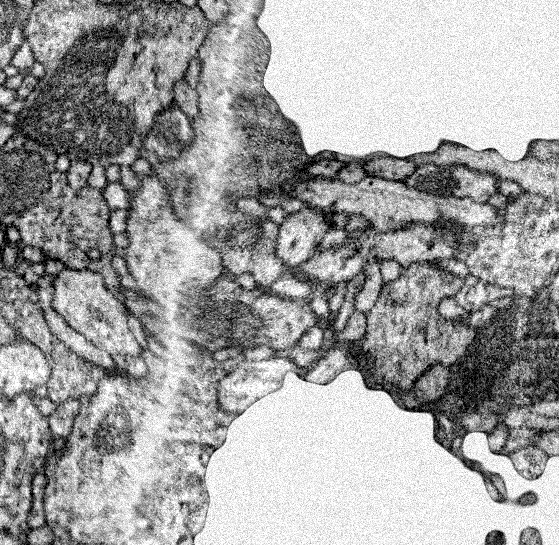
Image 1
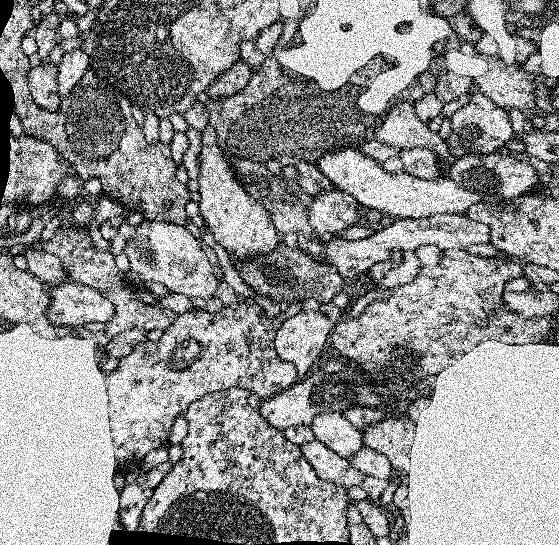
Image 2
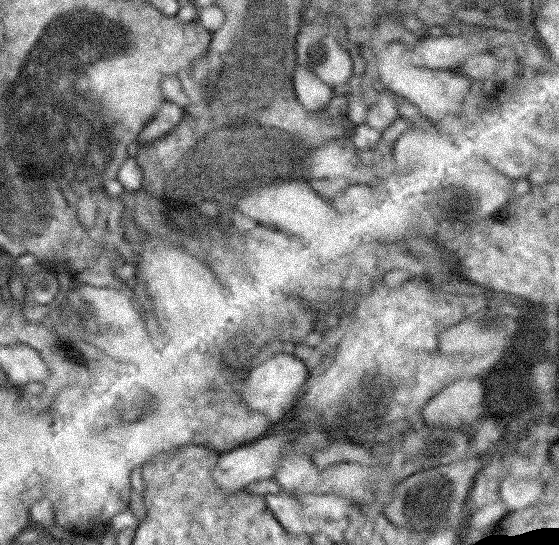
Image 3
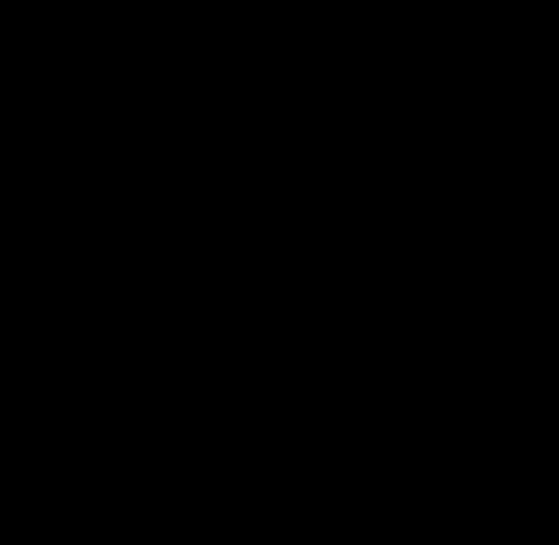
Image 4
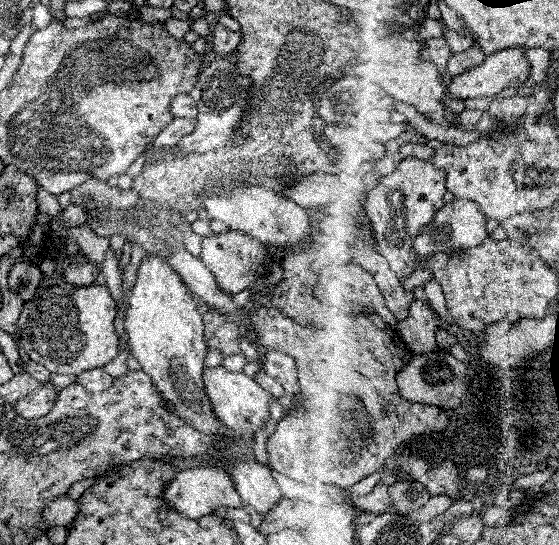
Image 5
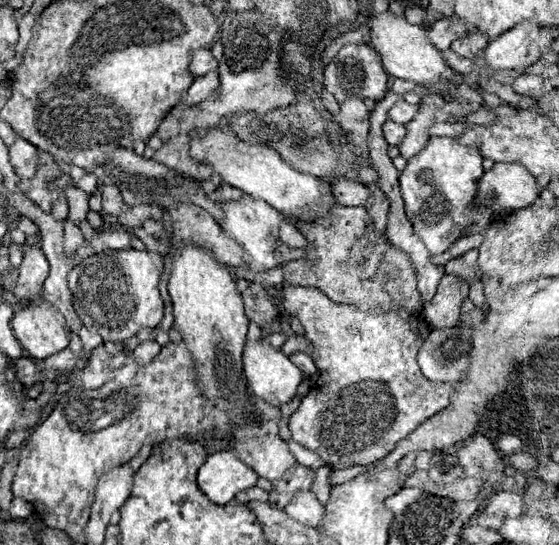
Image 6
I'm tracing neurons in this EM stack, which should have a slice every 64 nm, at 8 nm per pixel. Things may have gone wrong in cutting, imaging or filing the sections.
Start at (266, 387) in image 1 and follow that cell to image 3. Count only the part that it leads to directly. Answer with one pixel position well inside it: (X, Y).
(273, 386)

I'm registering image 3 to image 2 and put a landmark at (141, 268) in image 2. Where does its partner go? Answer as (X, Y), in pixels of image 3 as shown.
(73, 328)

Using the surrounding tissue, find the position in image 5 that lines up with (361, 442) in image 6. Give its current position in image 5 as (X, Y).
(337, 461)

